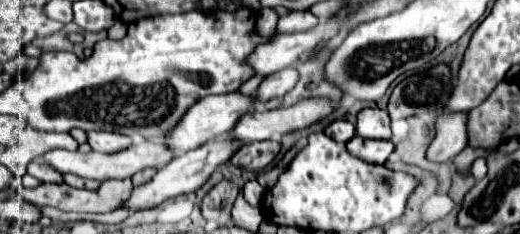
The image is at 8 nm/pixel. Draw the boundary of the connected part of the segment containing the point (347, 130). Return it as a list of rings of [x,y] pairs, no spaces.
[[[334,121],[334,123],[330,123],[328,127],[326,127],[326,131],[324,131],[330,139],[334,139],[334,141],[338,141],[338,143],[346,143],[346,141],[350,141],[352,137],[354,137],[354,125],[350,123],[350,121]]]

